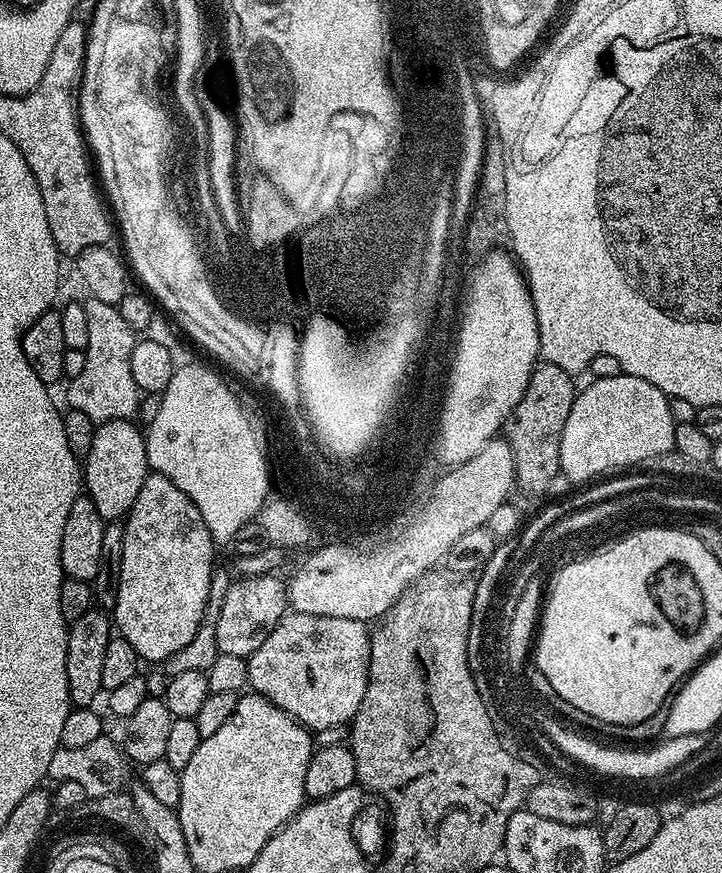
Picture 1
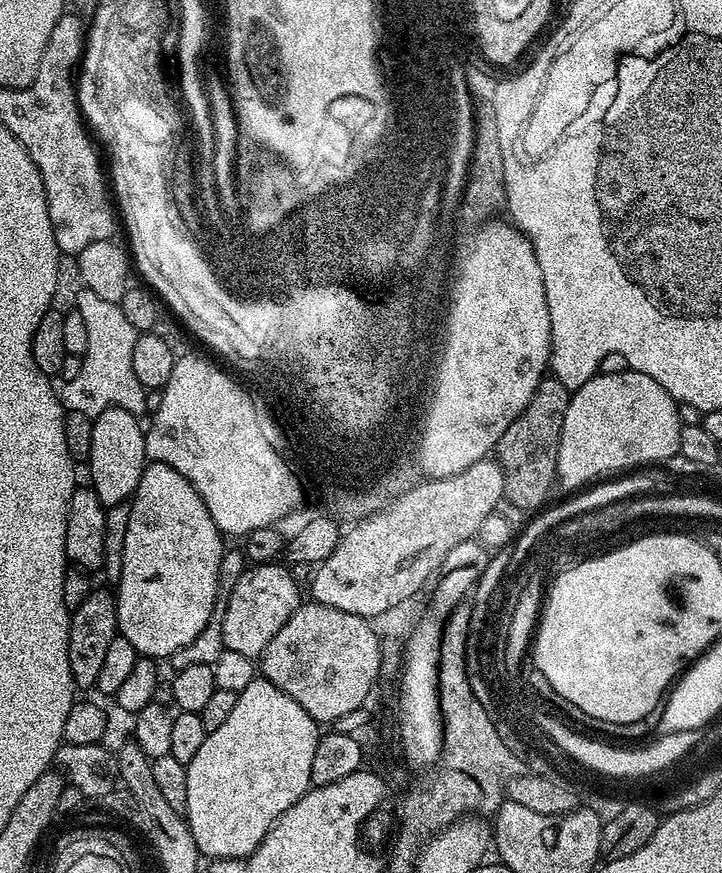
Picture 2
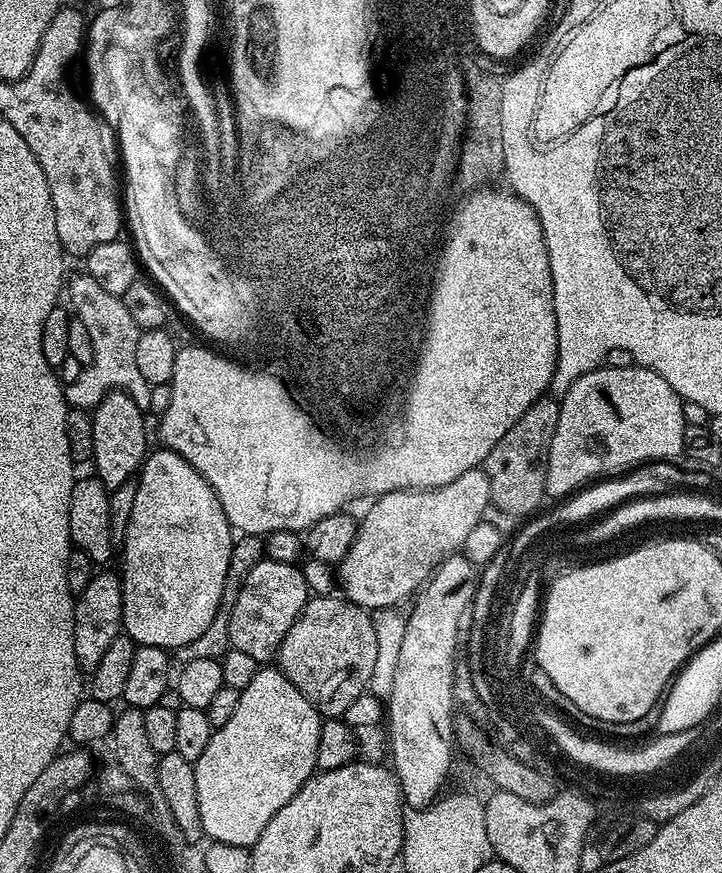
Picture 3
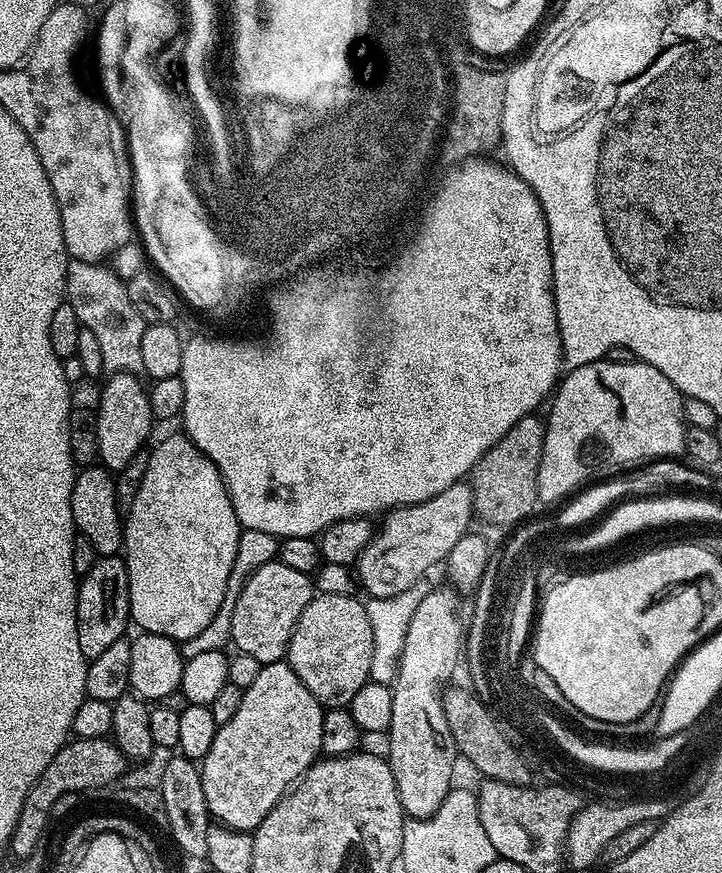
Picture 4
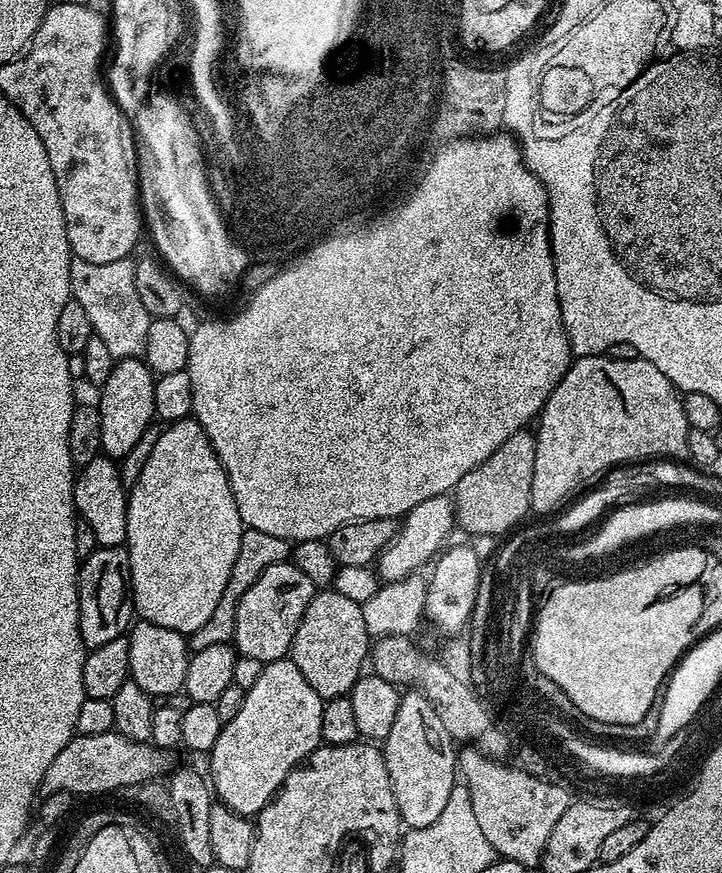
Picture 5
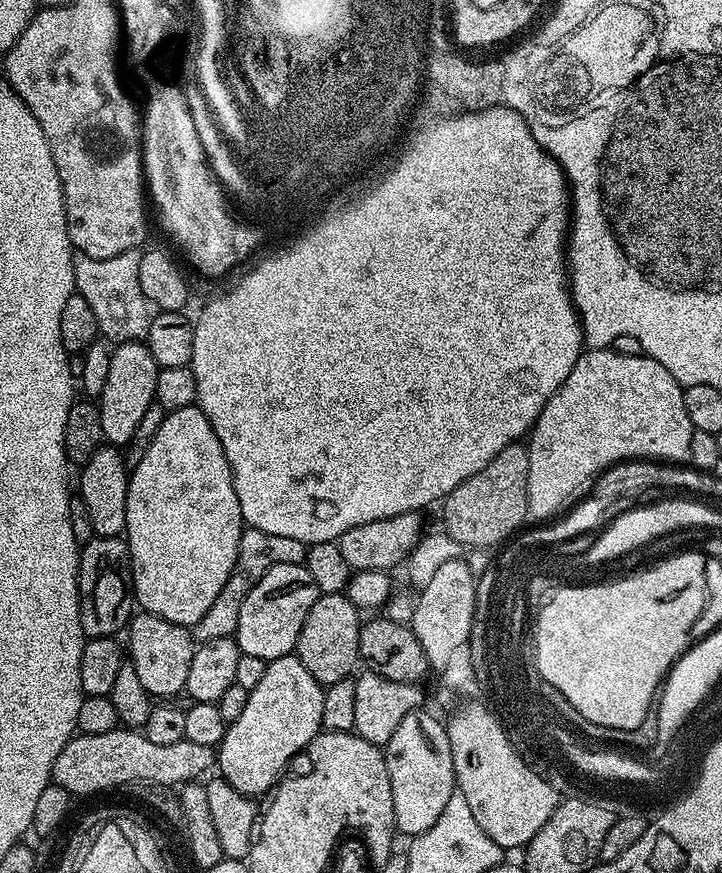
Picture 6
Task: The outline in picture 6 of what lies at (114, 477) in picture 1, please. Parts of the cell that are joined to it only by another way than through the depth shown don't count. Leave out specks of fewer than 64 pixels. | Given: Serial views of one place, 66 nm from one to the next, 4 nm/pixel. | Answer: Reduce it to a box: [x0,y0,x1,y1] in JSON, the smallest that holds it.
[98,342,160,446]

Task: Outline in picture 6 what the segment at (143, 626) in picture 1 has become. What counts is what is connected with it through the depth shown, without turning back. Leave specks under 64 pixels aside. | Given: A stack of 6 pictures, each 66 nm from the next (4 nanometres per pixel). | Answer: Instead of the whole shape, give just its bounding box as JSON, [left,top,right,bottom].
[124,406,245,626]

